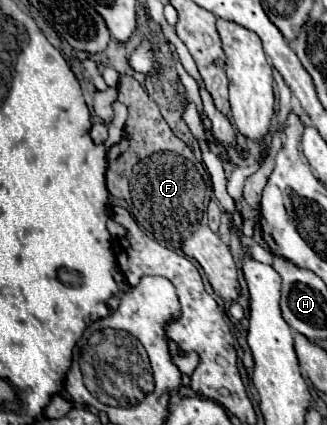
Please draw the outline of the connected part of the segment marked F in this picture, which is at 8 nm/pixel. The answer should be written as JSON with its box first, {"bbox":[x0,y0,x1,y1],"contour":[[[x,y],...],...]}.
{"bbox":[107,74,239,300],"contour":[[[121,74],[119,76],[119,102],[123,102],[129,108],[129,118],[127,118],[127,140],[115,144],[107,152],[107,188],[111,196],[127,202],[131,208],[135,220],[139,224],[149,224],[153,230],[153,236],[159,244],[165,244],[167,248],[175,252],[185,252],[189,258],[197,260],[201,268],[205,270],[205,276],[213,290],[223,296],[223,300],[237,300],[239,298],[239,282],[237,282],[237,266],[235,260],[229,252],[229,248],[219,240],[215,232],[209,230],[205,222],[205,206],[209,202],[210,180],[209,175],[203,166],[199,167],[199,162],[195,160],[193,152],[171,132],[167,122],[161,118],[161,112],[157,104],[147,96],[145,88],[131,76]]]}

